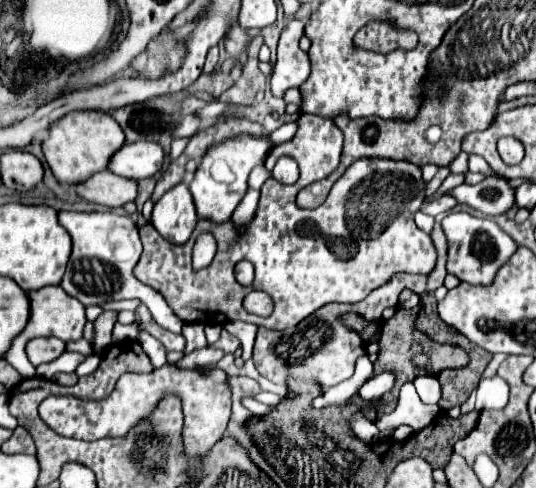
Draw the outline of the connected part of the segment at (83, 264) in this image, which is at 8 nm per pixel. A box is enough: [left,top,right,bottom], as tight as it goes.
[59,212,183,332]

